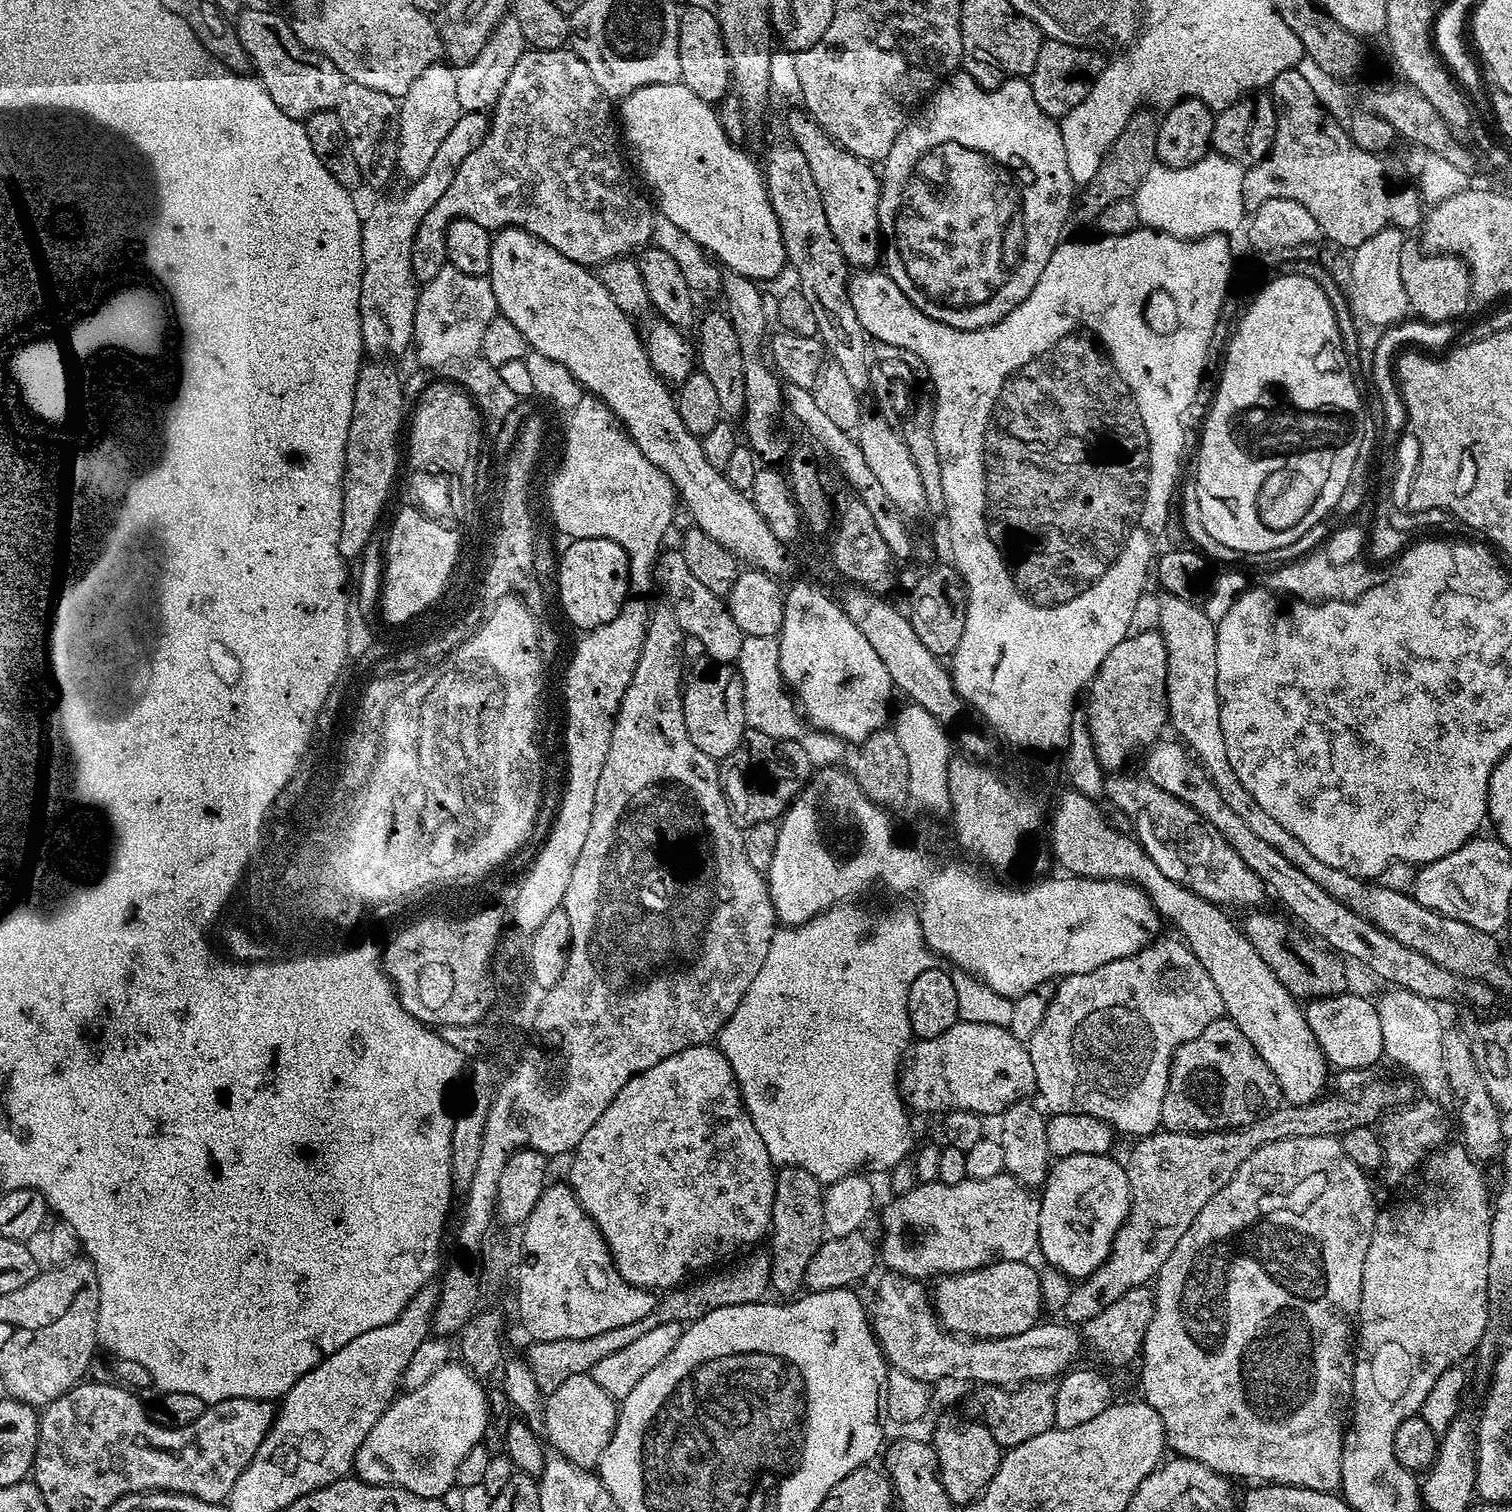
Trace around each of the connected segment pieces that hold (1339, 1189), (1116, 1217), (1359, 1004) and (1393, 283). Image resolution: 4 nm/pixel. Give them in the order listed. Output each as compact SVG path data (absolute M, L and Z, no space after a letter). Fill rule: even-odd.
M1335 1136L1282 1138L1278 1142L1270 1142L1254 1154L1250 1154L1250 1158L1246 1158L1246 1162L1242 1162L1242 1166L1236 1171L1234 1178L1230 1178L1230 1182L1226 1182L1226 1186L1222 1186L1222 1190L1218 1190L1218 1194L1214 1194L1214 1198L1210 1198L1210 1202L1206 1202L1206 1206L1202 1206L1202 1210L1198 1210L1198 1218L1194 1218L1194 1222L1190 1222L1190 1230L1186 1230L1186 1234L1182 1234L1182 1238L1178 1241L1178 1246L1174 1246L1174 1250L1170 1250L1170 1258L1166 1258L1166 1262L1160 1268L1159 1276L1155 1277L1154 1280L1156 1309L1154 1310L1154 1318L1150 1322L1150 1330L1146 1330L1146 1338L1144 1339L1142 1349L1144 1365L1140 1368L1140 1384L1144 1387L1144 1393L1142 1393L1144 1403L1149 1404L1154 1410L1158 1410L1158 1414L1164 1423L1167 1447L1171 1451L1173 1448L1176 1451L1173 1453L1177 1457L1202 1462L1207 1468L1214 1469L1222 1476L1229 1478L1241 1476L1244 1480L1252 1480L1248 1482L1288 1484L1292 1488L1309 1488L1310 1490L1331 1493L1335 1493L1340 1488L1340 1459L1342 1458L1342 1446L1344 1445L1344 1433L1346 1431L1346 1413L1349 1411L1352 1399L1352 1368L1356 1365L1354 1321L1357 1319L1360 1310L1362 1266L1366 1258L1366 1250L1370 1250L1370 1238L1374 1234L1378 1211L1378 1203L1376 1204L1375 1198L1372 1197L1372 1188L1368 1185L1368 1180L1369 1177L1366 1173L1358 1166L1354 1166L1354 1162L1350 1162L1350 1158L1346 1158L1339 1139Z
M1074 1154L1061 1156L1048 1169L1048 1179L1042 1185L1040 1201L1039 1255L1044 1255L1049 1265L1057 1268L1073 1281L1079 1282L1098 1271L1112 1253L1112 1243L1118 1230L1128 1219L1128 1208L1132 1195L1128 1185L1128 1174L1123 1163L1112 1160L1111 1155Z
M1326 996L1322 1000L1311 1001L1307 1005L1306 1015L1308 1024L1312 1027L1312 1033L1320 1044L1328 1063L1336 1070L1368 1070L1376 1059L1384 1056L1384 1042L1382 1040L1382 1022L1376 1013L1376 1004L1368 1001L1364 996Z
M1386 227L1378 230L1372 238L1366 238L1362 246L1358 246L1350 256L1352 262L1352 308L1364 319L1365 325L1388 329L1399 324L1409 315L1406 286L1402 286L1402 246L1406 236L1401 229Z

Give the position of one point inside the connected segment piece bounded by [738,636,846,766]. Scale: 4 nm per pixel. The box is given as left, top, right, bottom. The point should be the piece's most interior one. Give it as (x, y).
(769, 708)

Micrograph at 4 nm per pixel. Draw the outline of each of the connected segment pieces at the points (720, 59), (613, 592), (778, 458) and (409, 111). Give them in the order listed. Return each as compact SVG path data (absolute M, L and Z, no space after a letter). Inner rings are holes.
M692 4L679 13L678 62L680 63L679 83L685 84L702 102L716 106L730 92L732 65L728 62L726 46L720 29L720 19L711 7L703 8Z
M601 536L572 540L569 545L564 557L558 560L560 604L570 623L584 628L580 630L591 630L613 620L629 599L628 555L618 542L610 542Z
M728 269L722 270L721 295L726 296L726 315L734 326L738 336L739 349L743 356L743 374L745 375L746 402L744 403L744 432L747 445L752 452L766 464L781 463L790 452L784 435L779 434L780 418L784 415L783 387L777 373L760 356L762 346L766 344L766 323L768 317L763 308L763 293L755 281L745 278L744 275ZM734 284L734 288L732 288Z
M447 63L432 64L414 80L410 90L399 101L400 133L398 134L398 150L396 151L397 173L405 176L405 181L411 182L422 178L426 169L434 159L438 146L450 134L454 122L461 116L458 102L458 82L456 72Z

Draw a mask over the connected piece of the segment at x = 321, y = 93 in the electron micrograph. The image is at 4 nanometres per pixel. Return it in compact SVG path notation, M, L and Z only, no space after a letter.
M245 7L235 17L234 27L246 54L250 58L260 85L266 90L266 94L270 94L274 106L278 106L278 110L282 110L282 114L286 114L291 120L301 122L307 120L309 116L313 116L316 112L335 109L346 83L344 76L338 70L338 66L334 66L334 62L330 62L330 58L326 58L320 52L315 52L313 48L307 48L296 37L291 23L285 17L283 20L278 13L267 12L264 8L247 8Z

